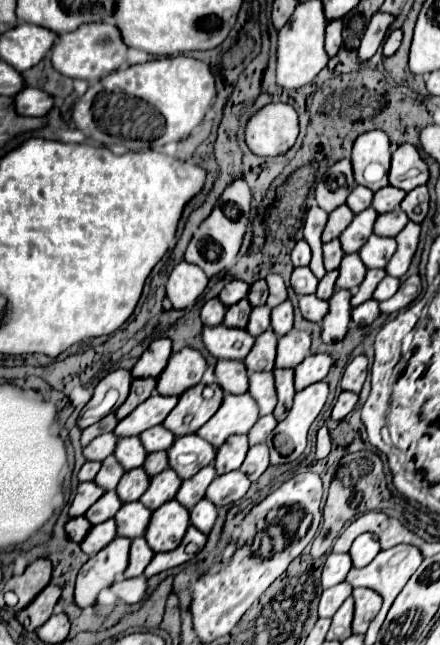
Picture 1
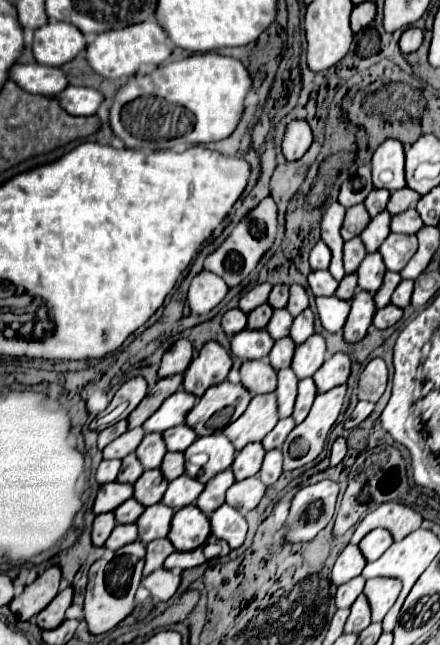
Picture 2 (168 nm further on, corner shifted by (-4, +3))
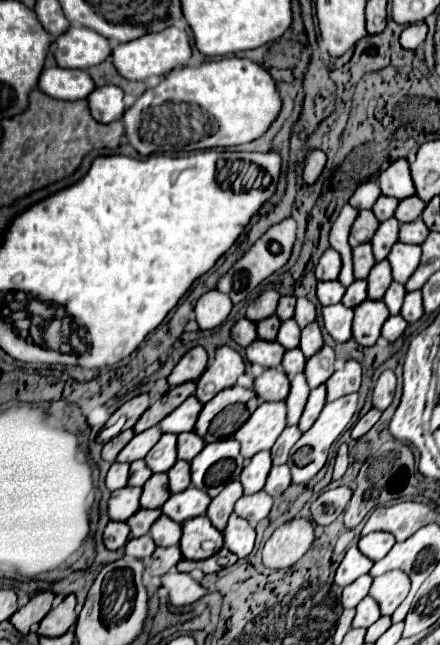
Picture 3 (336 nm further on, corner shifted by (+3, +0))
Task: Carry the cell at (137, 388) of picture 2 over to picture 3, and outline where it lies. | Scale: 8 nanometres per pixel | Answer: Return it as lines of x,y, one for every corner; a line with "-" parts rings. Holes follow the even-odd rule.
140,394
140,396
136,396
136,398
128,400
124,406
120,406
120,408
112,414
112,418
110,418
108,424
114,424
120,416
124,416
124,418
126,418
126,428
134,428
134,424
138,422
138,418
140,418
148,408
150,408
148,394

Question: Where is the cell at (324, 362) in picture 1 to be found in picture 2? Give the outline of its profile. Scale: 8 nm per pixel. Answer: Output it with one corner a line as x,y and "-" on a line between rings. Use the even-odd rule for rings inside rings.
335,353
333,357
325,359
325,363
313,375
317,391
321,393
325,389
331,389
333,385
343,385
347,381
347,377
349,377
349,371
351,371
349,355

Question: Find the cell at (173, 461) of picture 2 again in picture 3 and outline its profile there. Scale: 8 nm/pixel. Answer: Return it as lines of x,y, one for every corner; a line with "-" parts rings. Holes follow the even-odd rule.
178,460
174,464
174,468
170,468
168,478
170,478
170,490
172,490
172,494
178,494
178,492
184,492
186,488
190,488
190,484
192,484
190,462

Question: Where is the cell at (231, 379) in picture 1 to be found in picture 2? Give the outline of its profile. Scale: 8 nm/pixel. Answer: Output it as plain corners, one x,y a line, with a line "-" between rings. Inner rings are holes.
255,359
255,361
245,361
239,367
239,375
241,375
241,385
251,393
269,393
277,387
277,375
275,369
271,365
267,365
269,361
265,359

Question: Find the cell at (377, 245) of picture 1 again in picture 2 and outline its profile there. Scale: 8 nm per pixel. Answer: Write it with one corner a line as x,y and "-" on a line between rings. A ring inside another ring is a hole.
391,233
379,247
383,263
389,271
401,271
409,257
417,251
417,237
415,235
397,235

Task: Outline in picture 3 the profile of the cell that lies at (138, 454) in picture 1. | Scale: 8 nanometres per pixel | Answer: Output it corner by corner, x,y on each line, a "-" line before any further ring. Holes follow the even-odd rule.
164,434
162,440
158,440
158,444
148,452
144,460
152,472
168,472
174,466
174,462
178,460
176,440
178,436

